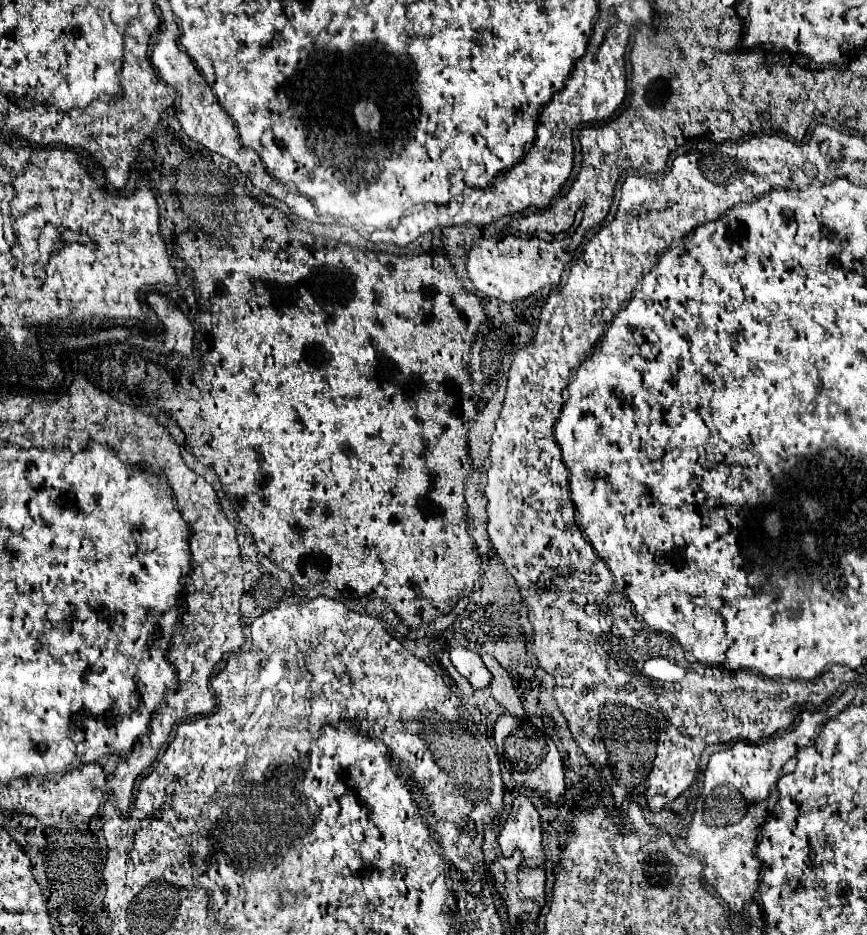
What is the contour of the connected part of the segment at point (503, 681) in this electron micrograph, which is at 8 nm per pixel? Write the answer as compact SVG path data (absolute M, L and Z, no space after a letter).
M482 654L482 660L486 664L486 668L490 670L492 674L492 684L490 684L490 690L492 690L492 696L498 700L498 704L502 704L508 712L524 718L526 712L522 708L522 702L516 694L516 688L512 684L512 678L508 676L508 672L496 662L496 658L492 658L490 654Z

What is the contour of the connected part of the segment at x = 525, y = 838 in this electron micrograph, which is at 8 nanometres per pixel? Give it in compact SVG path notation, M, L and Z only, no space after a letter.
M518 794L512 802L512 810L498 834L498 844L504 856L510 856L514 848L520 848L524 854L524 866L542 866L542 834L540 834L540 816L528 796Z

